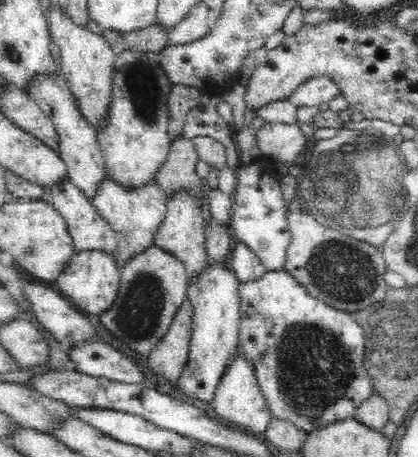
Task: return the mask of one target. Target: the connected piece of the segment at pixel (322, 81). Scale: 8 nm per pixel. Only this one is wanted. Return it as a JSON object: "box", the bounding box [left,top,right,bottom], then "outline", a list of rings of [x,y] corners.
{"box":[289,75,341,106],"outline":[[[329,75],[314,76],[300,84],[289,96],[295,106],[318,106],[341,94],[337,81]]]}

